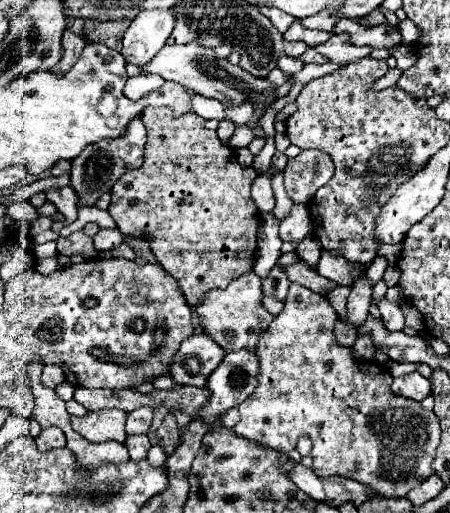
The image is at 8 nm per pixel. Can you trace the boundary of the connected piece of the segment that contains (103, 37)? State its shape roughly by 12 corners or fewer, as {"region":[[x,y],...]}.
{"region":[[87,20],[87,42],[121,50],[131,20]]}

